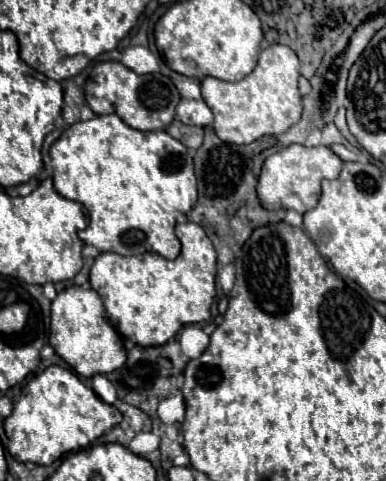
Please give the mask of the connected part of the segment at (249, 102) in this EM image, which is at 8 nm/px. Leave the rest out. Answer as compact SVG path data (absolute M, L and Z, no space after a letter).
M271 44L271 46L267 46L259 54L257 66L243 80L239 80L239 82L225 82L225 80L211 78L211 76L203 78L201 80L201 94L203 94L205 104L211 108L213 116L215 116L215 122L213 122L215 134L223 142L229 142L229 144L251 144L251 142L255 142L261 136L287 132L293 124L299 122L301 110L303 110L303 106L301 106L301 94L297 90L299 76L301 74L299 74L299 58L297 58L297 54L289 46Z

